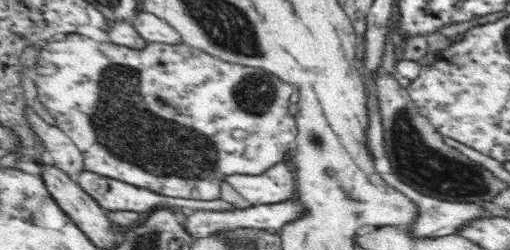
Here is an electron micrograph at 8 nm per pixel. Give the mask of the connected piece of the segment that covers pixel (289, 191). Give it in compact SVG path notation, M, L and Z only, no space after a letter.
M284 162L258 175L230 175L225 182L252 206L283 203L296 193L295 173Z

